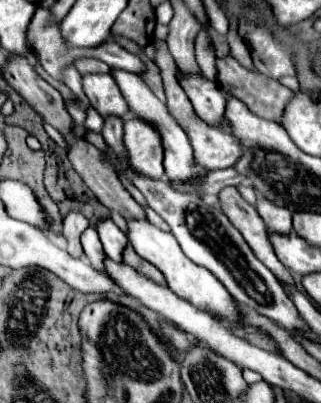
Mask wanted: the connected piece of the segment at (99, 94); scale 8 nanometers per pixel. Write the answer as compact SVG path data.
M84 75L84 93L102 119L124 119L130 111L126 99L122 97L116 81L110 75Z

